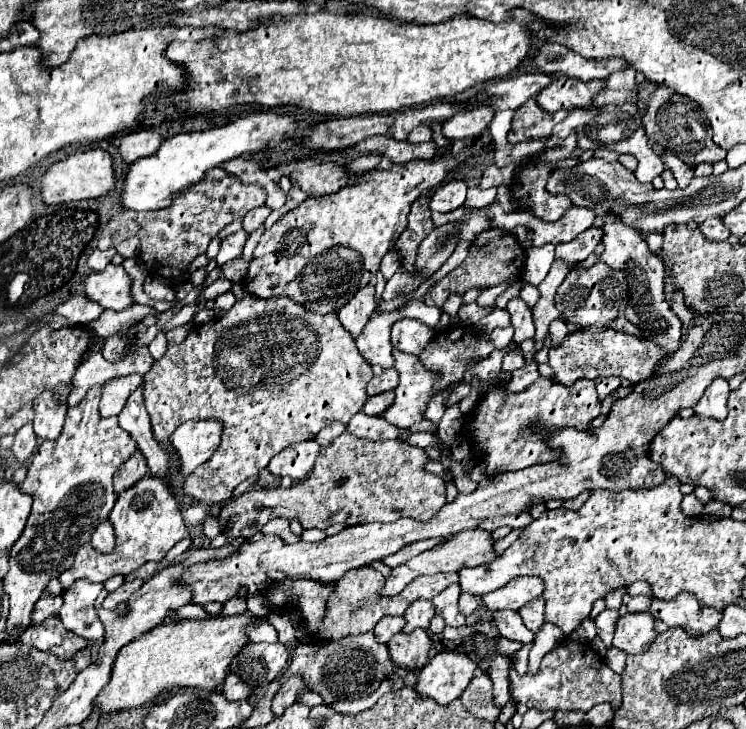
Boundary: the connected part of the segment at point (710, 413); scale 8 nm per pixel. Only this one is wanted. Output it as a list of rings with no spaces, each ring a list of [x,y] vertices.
[[[717,377],[701,395],[693,411],[701,417],[713,417],[713,419],[725,419],[727,417],[727,395],[729,395],[729,385],[725,379]]]

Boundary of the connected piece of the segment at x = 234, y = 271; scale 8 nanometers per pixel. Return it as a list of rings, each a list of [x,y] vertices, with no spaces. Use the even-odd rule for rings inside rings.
[[[239,257],[239,259],[235,259],[235,261],[227,263],[227,265],[223,265],[221,269],[223,269],[223,279],[229,279],[233,283],[245,279],[245,259],[243,257]]]

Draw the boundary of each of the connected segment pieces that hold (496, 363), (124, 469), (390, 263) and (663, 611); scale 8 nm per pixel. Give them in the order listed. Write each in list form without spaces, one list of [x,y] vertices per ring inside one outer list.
[[[515,343],[503,347],[503,349],[495,349],[487,359],[479,361],[477,365],[473,365],[471,369],[465,371],[465,379],[463,383],[471,383],[473,377],[479,377],[481,381],[487,381],[491,383],[493,379],[497,379],[497,373],[501,369],[501,363],[503,363],[503,357],[509,353],[509,351],[519,351],[519,347]]]
[[[133,453],[133,457],[129,457],[129,461],[125,461],[117,473],[113,475],[113,485],[115,485],[115,493],[119,495],[121,491],[133,487],[139,479],[143,479],[149,473],[147,461],[145,457],[141,457],[141,453]]]
[[[393,245],[393,251],[389,251],[381,261],[381,273],[385,279],[391,279],[397,269],[399,269],[399,253],[397,253],[397,245]]]
[[[687,591],[679,593],[675,601],[657,601],[651,597],[649,613],[669,627],[683,627],[691,637],[709,633],[721,621],[721,613],[717,609],[701,605],[701,601]]]

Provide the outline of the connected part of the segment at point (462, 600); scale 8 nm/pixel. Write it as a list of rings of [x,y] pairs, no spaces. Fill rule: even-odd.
[[[463,593],[463,595],[459,597],[459,611],[461,611],[463,615],[471,615],[477,607],[479,607],[479,601],[477,601],[475,595]]]

